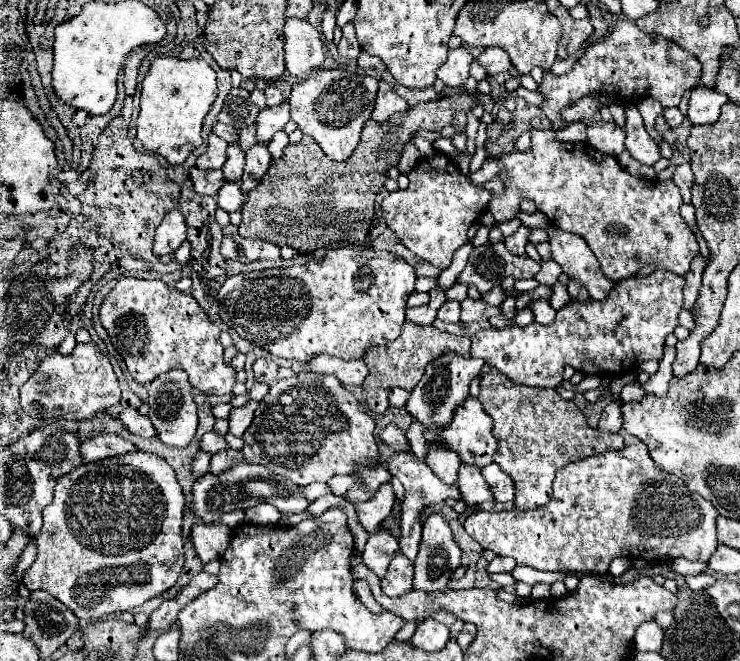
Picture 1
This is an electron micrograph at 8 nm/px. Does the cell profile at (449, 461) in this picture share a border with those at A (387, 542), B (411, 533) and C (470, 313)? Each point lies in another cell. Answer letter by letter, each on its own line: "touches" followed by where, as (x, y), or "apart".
A: apart
B: touches (437, 475)
C: apart

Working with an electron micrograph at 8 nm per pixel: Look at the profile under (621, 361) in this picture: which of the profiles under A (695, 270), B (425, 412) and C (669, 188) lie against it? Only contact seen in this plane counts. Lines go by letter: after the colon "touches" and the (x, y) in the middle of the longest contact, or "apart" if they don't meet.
A: touches (682, 292)
B: touches (478, 358)
C: touches (670, 270)

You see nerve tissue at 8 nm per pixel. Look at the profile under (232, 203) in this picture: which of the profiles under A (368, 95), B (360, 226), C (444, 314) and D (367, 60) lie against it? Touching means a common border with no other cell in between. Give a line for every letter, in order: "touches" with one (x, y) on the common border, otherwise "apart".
A: apart
B: touches (242, 203)
C: apart
D: apart

